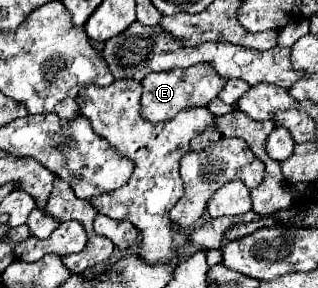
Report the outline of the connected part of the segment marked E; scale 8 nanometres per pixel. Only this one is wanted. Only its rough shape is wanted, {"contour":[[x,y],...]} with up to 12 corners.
{"contour":[[210,67],[150,73],[142,115],[152,123],[206,105],[226,85]]}

